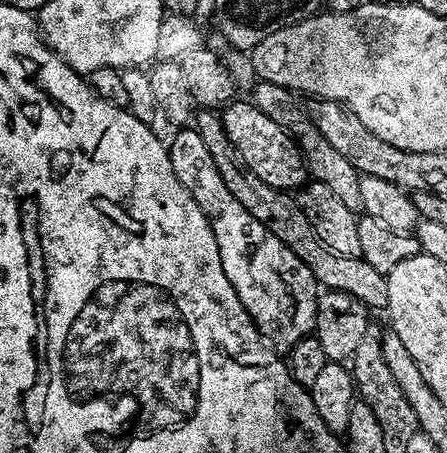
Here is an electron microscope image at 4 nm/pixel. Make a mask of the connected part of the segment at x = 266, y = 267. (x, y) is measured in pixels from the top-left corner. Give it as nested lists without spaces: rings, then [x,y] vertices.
[[[192,126],[179,127],[175,132],[178,133],[168,140],[172,170],[176,170],[180,186],[192,194],[196,206],[200,206],[210,221],[210,229],[214,231],[216,246],[220,250],[220,262],[224,266],[224,274],[228,274],[228,282],[232,282],[232,290],[236,290],[263,340],[278,350],[293,348],[296,342],[311,335],[314,330],[320,285],[312,270],[300,262],[300,258],[296,258],[296,254],[292,254],[280,238],[276,238],[276,234],[256,222],[256,218],[252,218],[252,214],[248,214],[236,198],[232,198],[200,134],[196,134]]]

